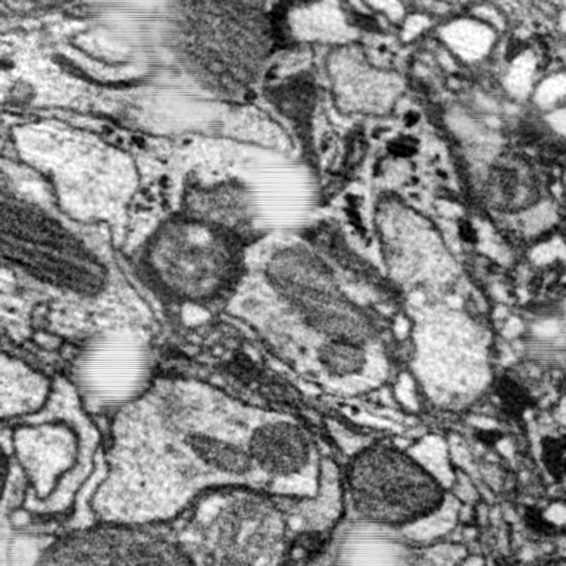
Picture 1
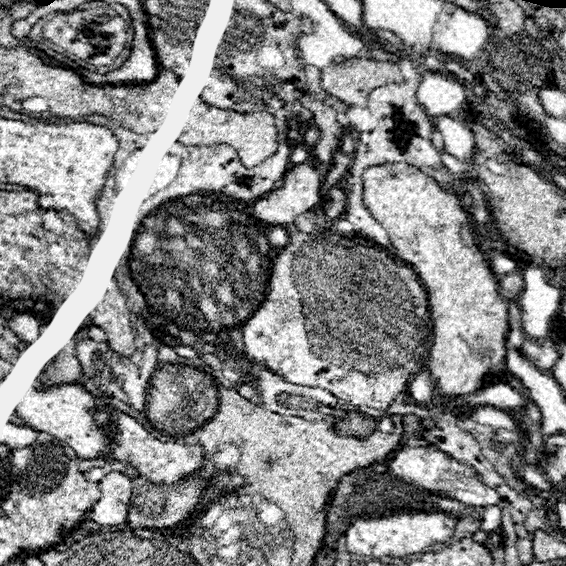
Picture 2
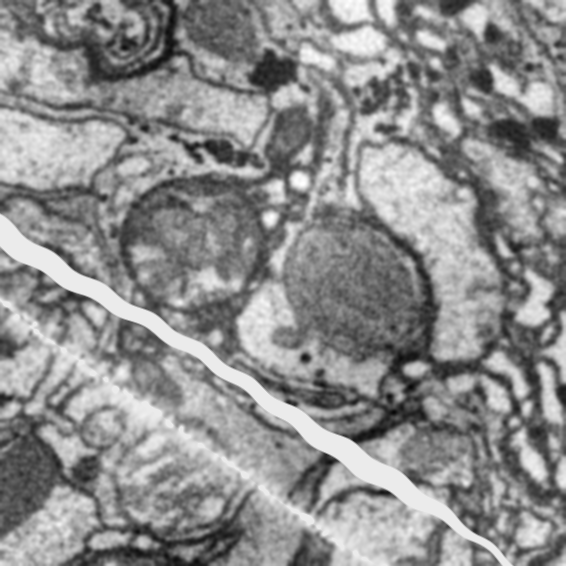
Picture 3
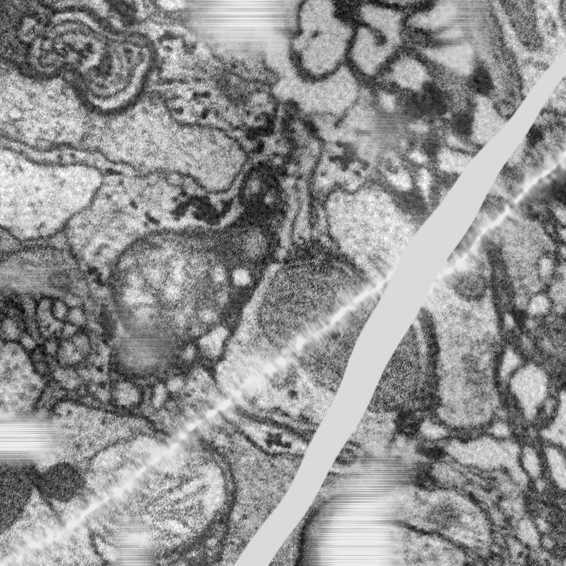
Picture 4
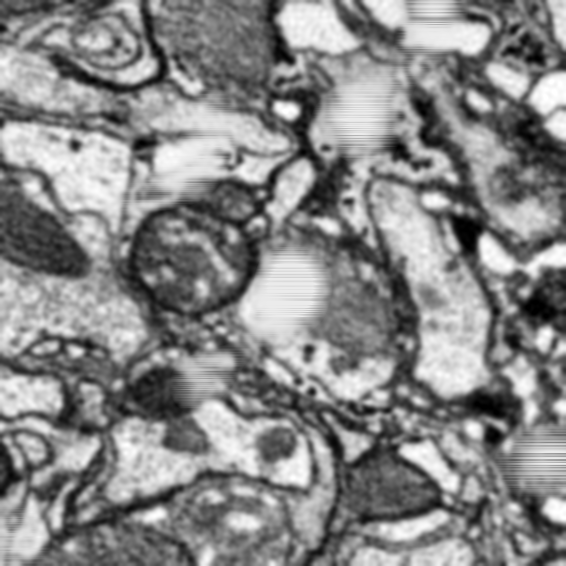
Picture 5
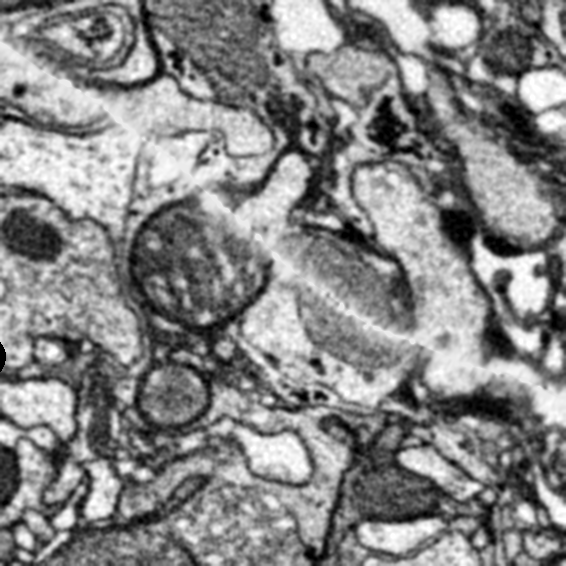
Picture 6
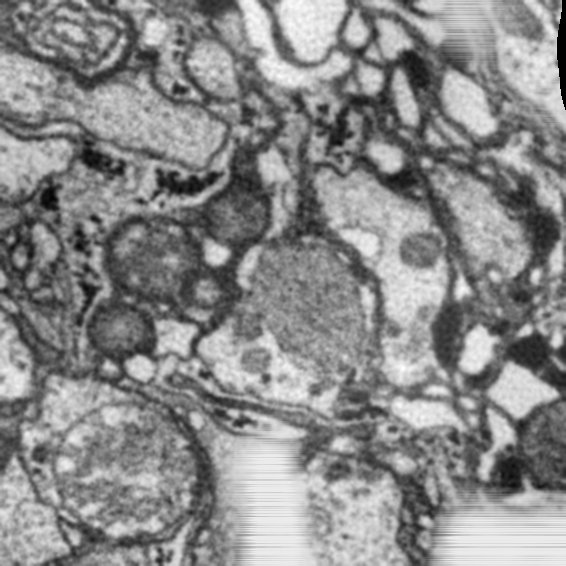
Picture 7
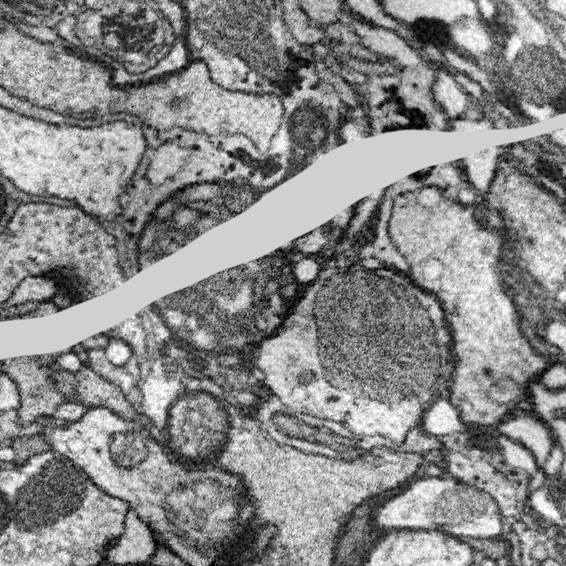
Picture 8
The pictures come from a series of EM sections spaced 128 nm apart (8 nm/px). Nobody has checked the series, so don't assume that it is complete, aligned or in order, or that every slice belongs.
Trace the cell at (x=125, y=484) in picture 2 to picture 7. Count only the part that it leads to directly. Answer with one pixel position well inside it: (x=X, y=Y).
(x=75, y=537)

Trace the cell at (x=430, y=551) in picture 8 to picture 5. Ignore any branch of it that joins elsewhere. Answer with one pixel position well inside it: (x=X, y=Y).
(x=405, y=530)

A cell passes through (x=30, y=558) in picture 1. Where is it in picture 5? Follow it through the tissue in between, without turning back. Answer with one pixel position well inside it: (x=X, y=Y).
(x=28, y=540)

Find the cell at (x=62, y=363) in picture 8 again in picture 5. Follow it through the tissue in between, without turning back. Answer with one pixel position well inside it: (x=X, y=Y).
(x=48, y=348)

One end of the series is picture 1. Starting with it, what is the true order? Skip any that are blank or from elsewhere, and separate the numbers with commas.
1, 5, 6, 2, 8, 3, 4, 7

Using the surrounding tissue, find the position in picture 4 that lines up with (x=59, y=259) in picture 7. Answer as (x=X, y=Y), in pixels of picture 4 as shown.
(x=80, y=288)

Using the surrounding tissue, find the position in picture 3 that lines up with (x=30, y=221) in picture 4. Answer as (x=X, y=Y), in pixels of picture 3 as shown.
(x=47, y=178)

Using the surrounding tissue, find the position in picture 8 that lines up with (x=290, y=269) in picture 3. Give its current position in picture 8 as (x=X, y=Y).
(x=319, y=313)

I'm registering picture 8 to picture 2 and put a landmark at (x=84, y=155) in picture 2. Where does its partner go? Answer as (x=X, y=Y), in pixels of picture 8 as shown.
(x=117, y=157)

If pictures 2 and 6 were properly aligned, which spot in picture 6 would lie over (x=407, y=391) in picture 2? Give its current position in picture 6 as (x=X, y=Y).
(x=404, y=390)

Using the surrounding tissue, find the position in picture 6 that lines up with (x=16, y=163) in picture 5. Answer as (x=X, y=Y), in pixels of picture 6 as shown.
(x=24, y=168)

